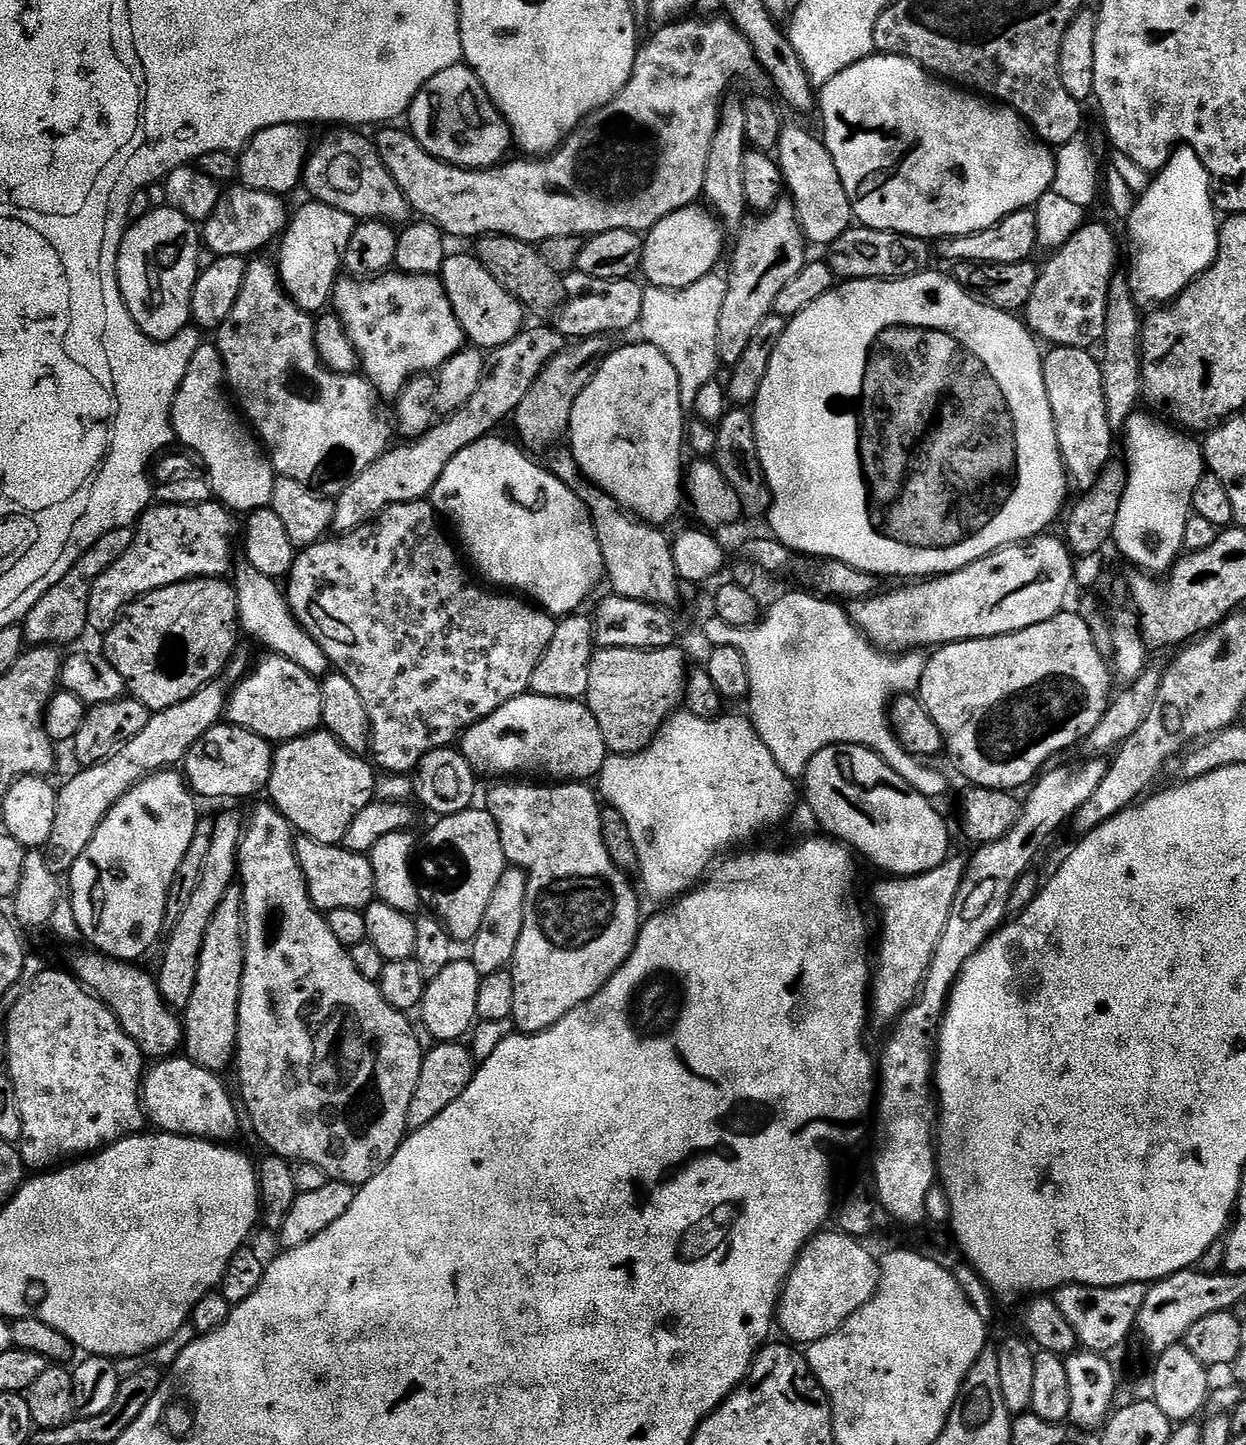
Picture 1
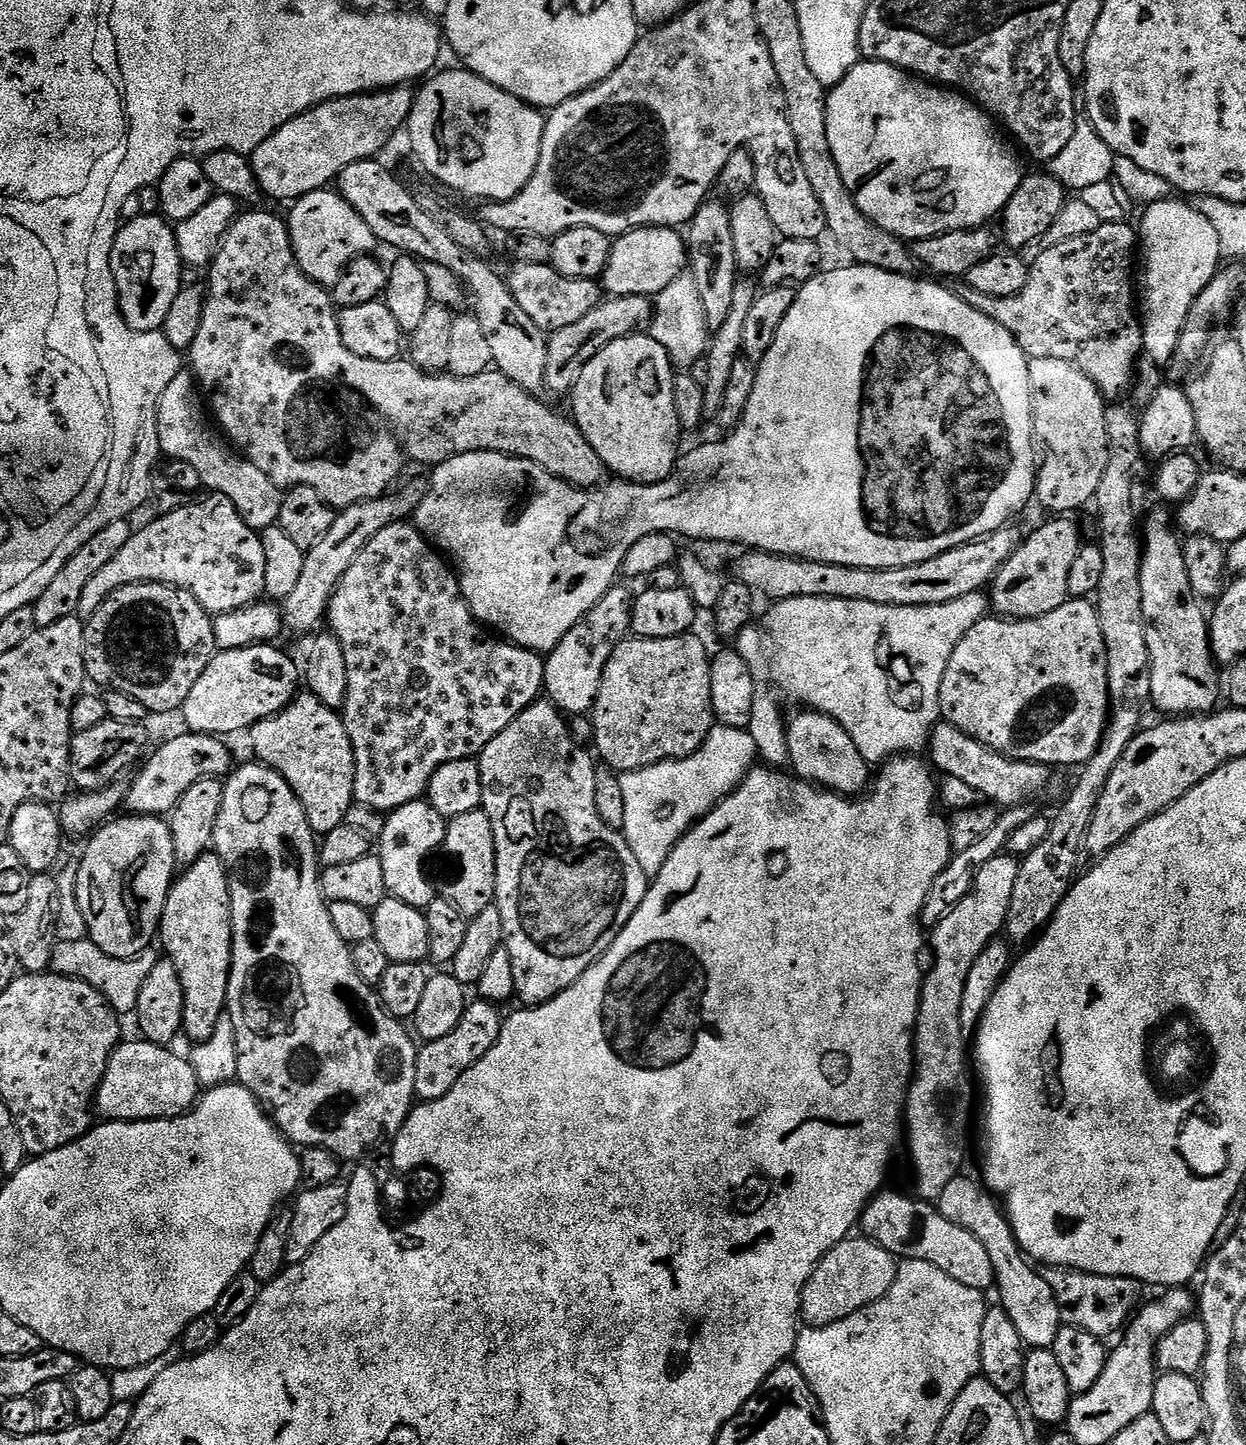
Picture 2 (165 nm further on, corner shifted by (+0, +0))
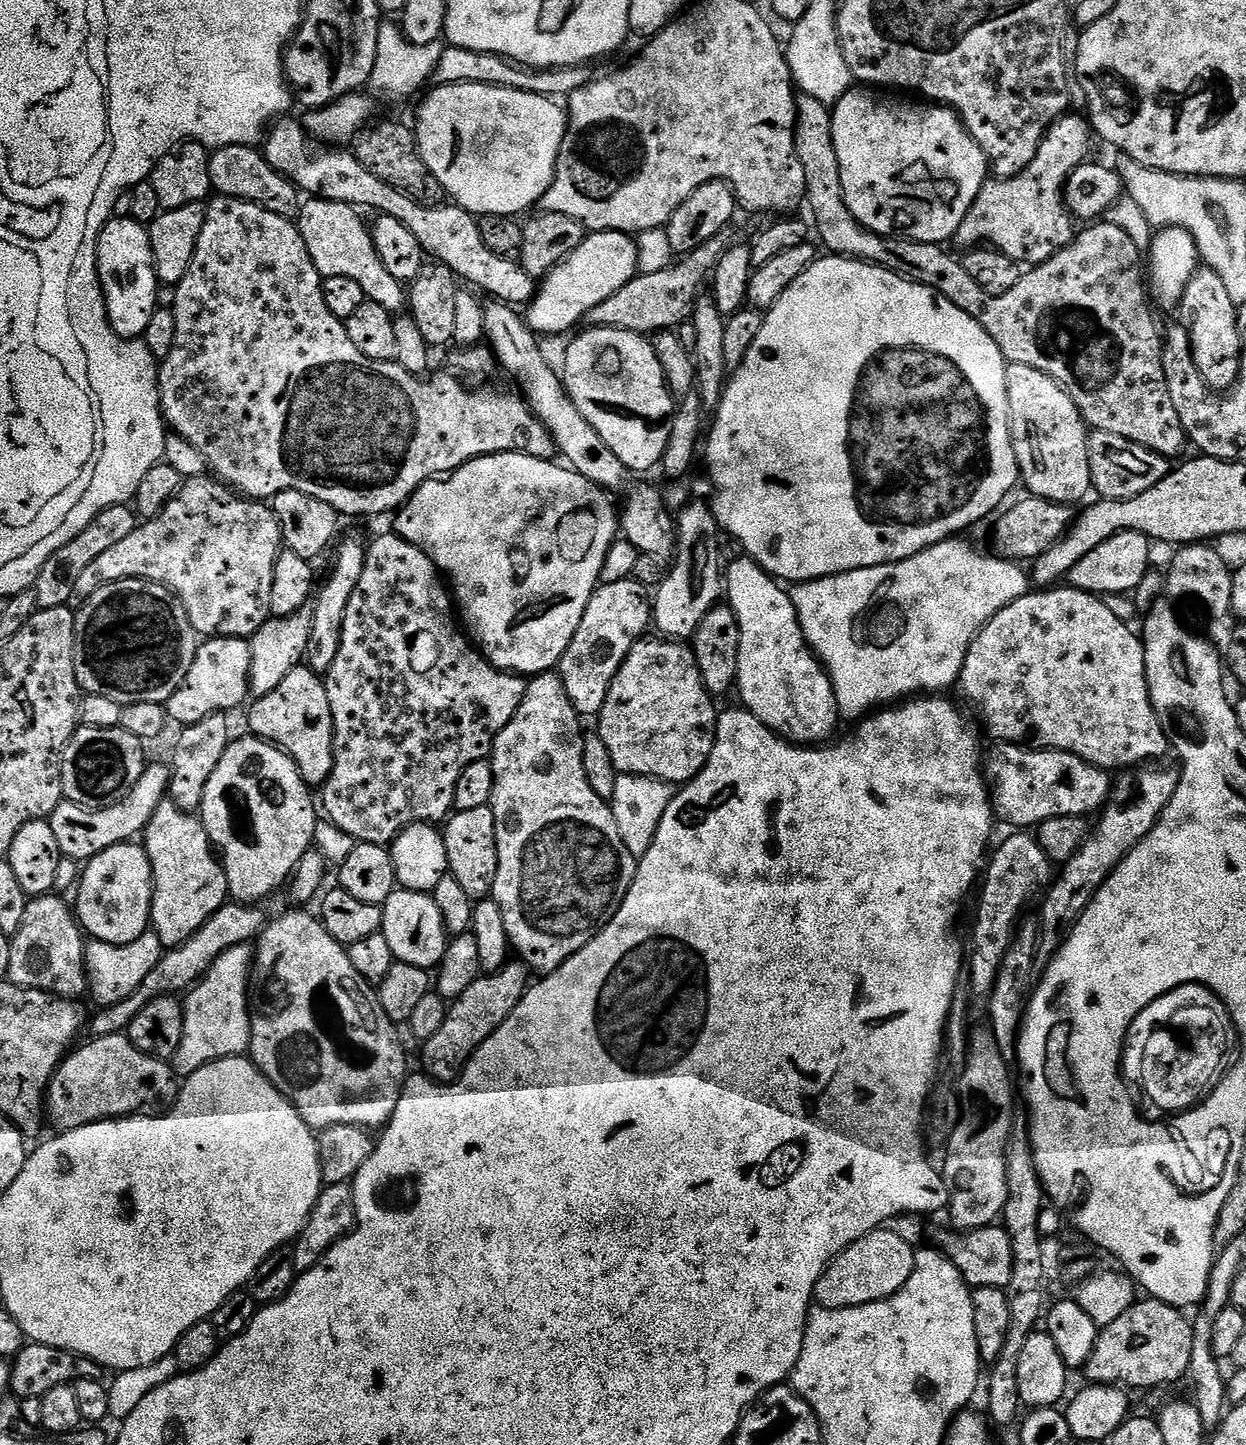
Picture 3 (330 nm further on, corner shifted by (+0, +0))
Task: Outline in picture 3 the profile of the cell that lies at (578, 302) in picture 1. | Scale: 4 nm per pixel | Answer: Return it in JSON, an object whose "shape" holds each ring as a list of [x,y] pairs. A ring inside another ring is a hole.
{"shape":[[[284,118],[271,125],[262,151],[266,162],[291,180],[301,193],[318,200],[342,202],[357,210],[373,208],[373,213],[398,218],[398,222],[402,222],[402,226],[406,226],[406,230],[418,238],[425,253],[431,259],[432,256],[436,259],[433,261],[437,265],[455,272],[465,285],[481,293],[489,292],[493,301],[509,306],[527,306],[536,299],[537,281],[515,259],[499,256],[486,246],[477,217],[471,212],[452,202],[439,206],[419,204],[414,198],[390,186],[390,182],[382,182],[382,178],[370,174],[370,170],[366,170],[366,166],[362,166],[351,151],[317,146],[299,119],[288,119],[292,118]]]}

